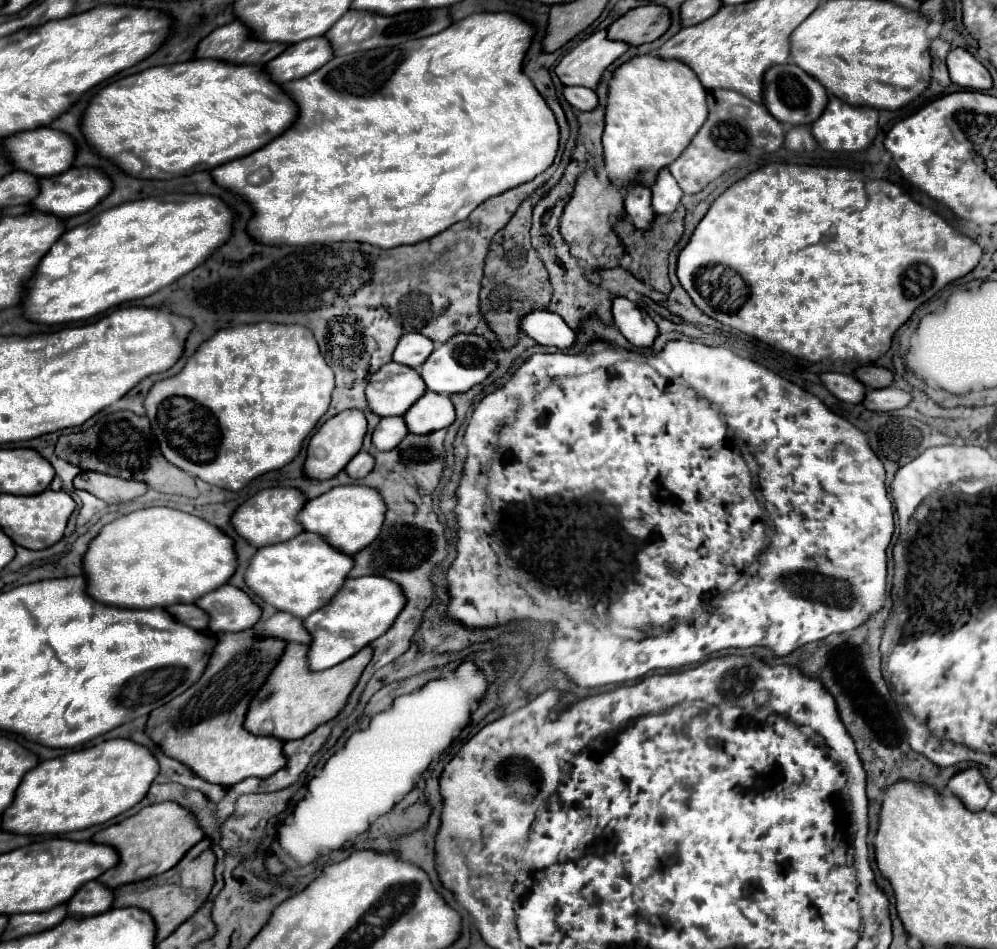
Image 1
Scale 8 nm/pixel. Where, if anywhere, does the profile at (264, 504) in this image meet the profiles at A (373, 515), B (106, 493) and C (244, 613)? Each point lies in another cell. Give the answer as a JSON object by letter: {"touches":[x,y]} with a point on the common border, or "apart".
{"A":{"touches":[297,516]},"B":"apart","C":"apart"}

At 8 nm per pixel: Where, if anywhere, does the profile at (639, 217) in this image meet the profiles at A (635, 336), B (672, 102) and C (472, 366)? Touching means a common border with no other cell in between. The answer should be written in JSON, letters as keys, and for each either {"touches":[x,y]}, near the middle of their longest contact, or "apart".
{"A":"apart","B":{"touches":[636,182]},"C":"apart"}

